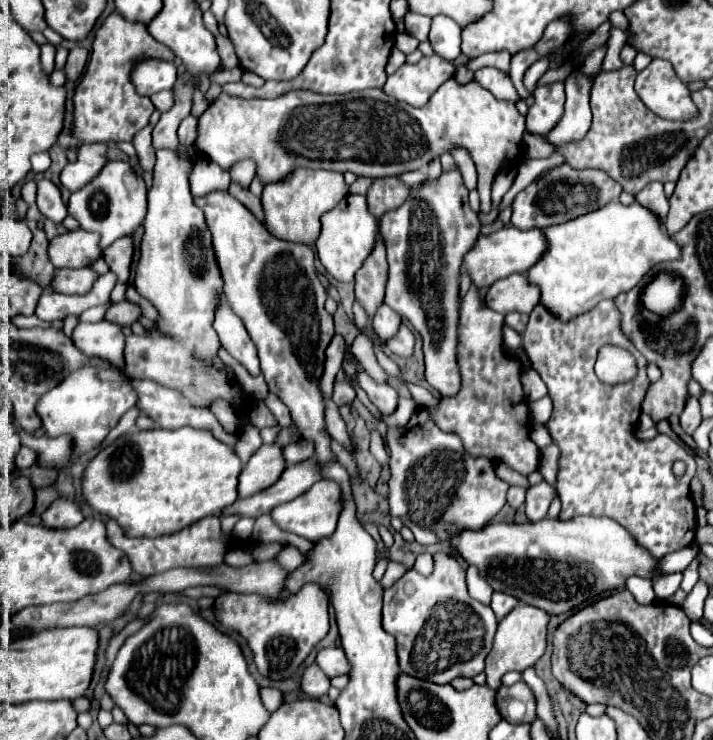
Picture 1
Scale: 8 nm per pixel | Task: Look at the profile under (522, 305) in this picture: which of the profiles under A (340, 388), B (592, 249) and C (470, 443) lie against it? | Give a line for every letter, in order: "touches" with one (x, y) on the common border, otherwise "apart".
A: apart
B: touches (535, 285)
C: touches (493, 308)

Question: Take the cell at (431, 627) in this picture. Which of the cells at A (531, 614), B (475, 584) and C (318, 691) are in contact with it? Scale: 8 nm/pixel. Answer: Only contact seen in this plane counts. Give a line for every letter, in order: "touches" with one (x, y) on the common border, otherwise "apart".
A: touches (491, 647)
B: touches (469, 592)
C: apart

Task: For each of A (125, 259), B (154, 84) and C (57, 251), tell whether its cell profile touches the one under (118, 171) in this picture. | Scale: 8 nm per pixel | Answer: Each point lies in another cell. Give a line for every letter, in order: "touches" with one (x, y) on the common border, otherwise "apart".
A: touches (118, 239)
B: apart
C: touches (99, 240)

